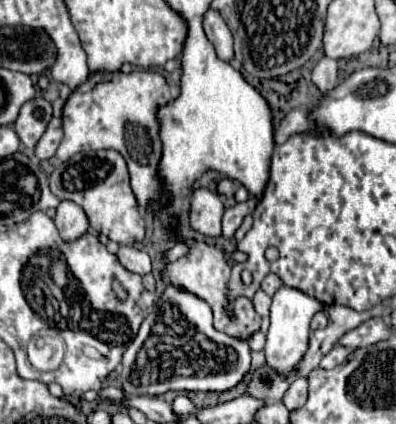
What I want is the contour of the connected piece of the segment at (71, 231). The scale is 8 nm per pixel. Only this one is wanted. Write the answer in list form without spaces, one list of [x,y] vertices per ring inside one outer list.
[[[63,200],[57,206],[55,226],[57,226],[63,240],[75,242],[75,240],[79,240],[81,236],[85,236],[89,232],[89,218],[87,218],[87,214],[81,206],[77,206],[75,202]]]

